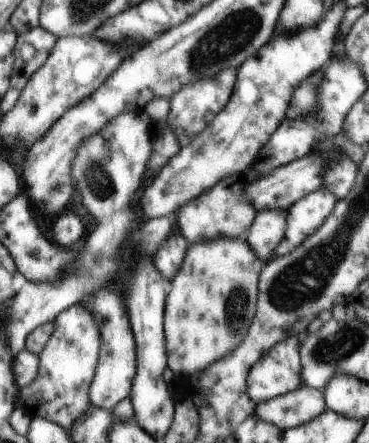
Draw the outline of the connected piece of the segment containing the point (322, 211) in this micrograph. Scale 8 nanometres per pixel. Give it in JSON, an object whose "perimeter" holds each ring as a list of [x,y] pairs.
{"perimeter":[[[319,187],[295,201],[286,210],[286,229],[276,248],[276,256],[294,251],[331,214],[337,198],[327,187]]]}

